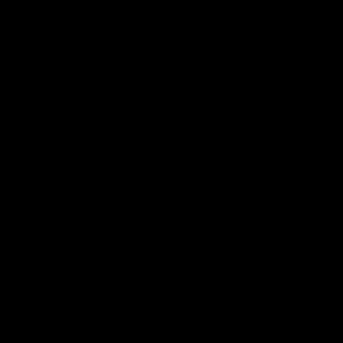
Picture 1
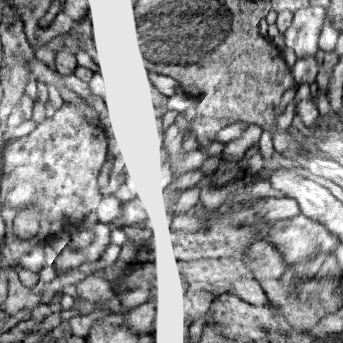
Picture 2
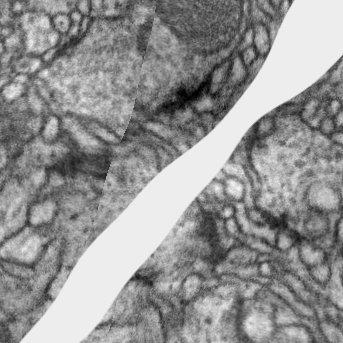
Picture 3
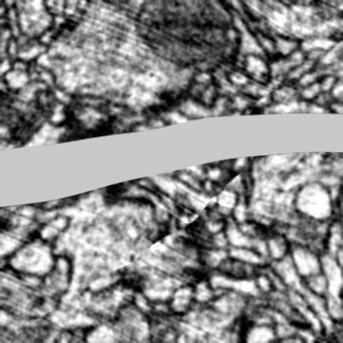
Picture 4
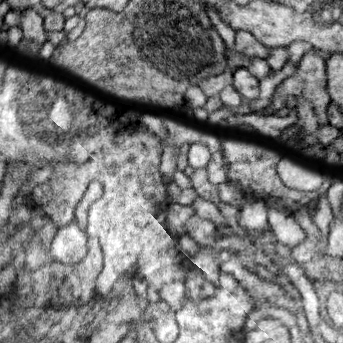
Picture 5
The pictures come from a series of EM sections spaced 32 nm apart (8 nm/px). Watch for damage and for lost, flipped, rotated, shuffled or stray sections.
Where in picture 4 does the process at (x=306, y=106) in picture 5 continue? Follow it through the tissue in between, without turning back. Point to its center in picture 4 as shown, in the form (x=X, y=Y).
(x=341, y=93)

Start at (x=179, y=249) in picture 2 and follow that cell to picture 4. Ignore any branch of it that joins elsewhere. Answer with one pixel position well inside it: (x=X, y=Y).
(x=115, y=250)

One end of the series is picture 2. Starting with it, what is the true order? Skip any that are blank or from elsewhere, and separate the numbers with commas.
2, 3, 4, 5

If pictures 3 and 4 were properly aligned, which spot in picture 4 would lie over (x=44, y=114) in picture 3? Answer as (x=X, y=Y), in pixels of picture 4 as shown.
(x=49, y=102)

